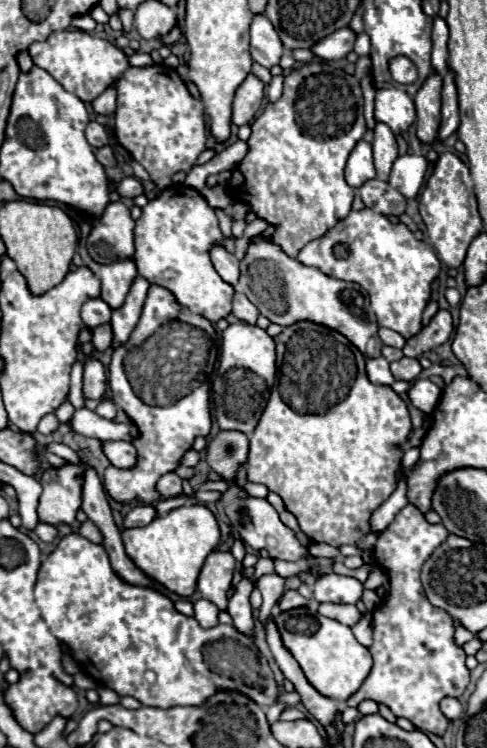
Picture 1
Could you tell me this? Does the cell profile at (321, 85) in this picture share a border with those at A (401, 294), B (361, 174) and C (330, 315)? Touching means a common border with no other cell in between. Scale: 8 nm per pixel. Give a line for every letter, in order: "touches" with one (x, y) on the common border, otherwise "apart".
A: touches (323, 233)
B: touches (346, 164)
C: touches (282, 249)

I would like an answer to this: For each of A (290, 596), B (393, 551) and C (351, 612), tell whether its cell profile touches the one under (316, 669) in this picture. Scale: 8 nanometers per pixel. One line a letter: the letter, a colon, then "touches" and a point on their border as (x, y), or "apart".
A: touches (293, 607)
B: touches (366, 676)
C: touches (332, 618)

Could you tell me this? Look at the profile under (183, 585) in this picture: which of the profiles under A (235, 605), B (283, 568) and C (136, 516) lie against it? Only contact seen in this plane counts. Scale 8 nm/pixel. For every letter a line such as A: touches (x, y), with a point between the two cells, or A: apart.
A: apart
B: apart
C: touches (138, 526)

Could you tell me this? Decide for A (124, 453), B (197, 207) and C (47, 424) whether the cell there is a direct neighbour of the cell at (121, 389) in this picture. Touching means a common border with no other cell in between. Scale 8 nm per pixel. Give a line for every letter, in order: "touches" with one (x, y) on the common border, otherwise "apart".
A: touches (137, 460)
B: touches (182, 304)
C: apart

